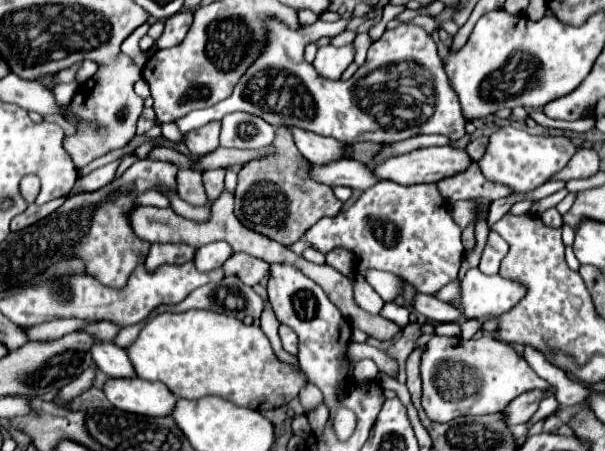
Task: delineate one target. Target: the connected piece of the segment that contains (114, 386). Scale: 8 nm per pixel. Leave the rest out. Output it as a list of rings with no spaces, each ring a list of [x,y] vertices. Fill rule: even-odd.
[[[138,377],[108,379],[104,385],[104,393],[116,409],[150,417],[170,415],[170,411],[176,407],[178,401],[174,393],[168,393],[166,385],[144,381]]]

